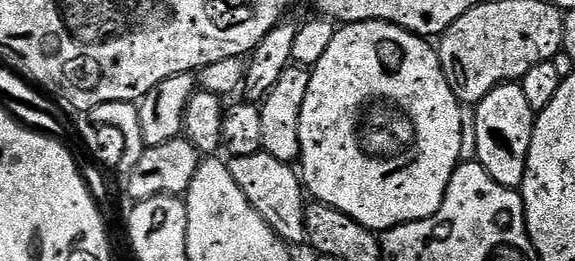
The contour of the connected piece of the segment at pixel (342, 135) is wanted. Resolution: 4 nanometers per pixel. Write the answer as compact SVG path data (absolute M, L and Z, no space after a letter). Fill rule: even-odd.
M357 22L356 24L342 25L336 31L333 42L329 42L329 50L321 54L321 62L317 62L311 69L309 78L309 90L305 90L305 102L301 102L301 150L298 163L301 167L301 179L306 191L311 192L316 201L328 204L341 214L353 218L361 226L370 228L376 234L387 232L390 228L396 228L399 224L408 224L414 220L424 220L437 210L441 210L441 202L447 193L449 182L453 178L455 169L461 163L463 156L463 126L465 123L464 105L455 97L455 90L447 81L443 72L443 64L439 60L439 53L431 48L426 39L416 36L414 32L406 32L395 24L385 22Z

